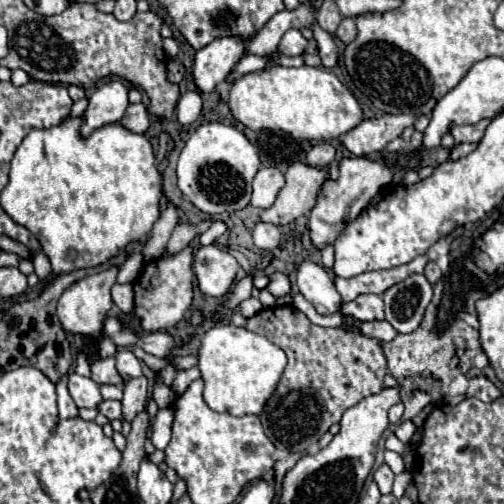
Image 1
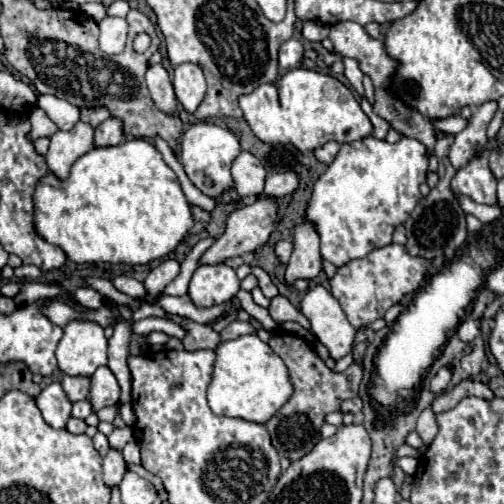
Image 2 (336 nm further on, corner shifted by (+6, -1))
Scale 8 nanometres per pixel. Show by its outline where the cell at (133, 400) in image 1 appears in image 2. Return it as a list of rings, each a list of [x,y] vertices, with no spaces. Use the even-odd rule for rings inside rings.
[[[118,450],[108,452],[108,456],[104,458],[104,484],[108,488],[114,488],[122,482],[122,476],[126,474],[126,462],[122,458],[122,454]]]

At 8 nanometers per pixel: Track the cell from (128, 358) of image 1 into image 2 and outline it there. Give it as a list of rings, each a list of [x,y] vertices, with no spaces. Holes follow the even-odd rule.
[[[108,366],[98,368],[90,376],[90,396],[88,396],[88,402],[92,404],[92,410],[98,412],[104,406],[118,404],[118,398],[120,398],[120,386],[118,386],[114,374],[110,372],[110,368]]]

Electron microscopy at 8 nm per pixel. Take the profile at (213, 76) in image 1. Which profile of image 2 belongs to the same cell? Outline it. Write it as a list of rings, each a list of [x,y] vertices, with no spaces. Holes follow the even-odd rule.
[[[180,64],[174,68],[174,92],[176,100],[184,106],[186,112],[194,112],[204,94],[206,94],[206,80],[196,64]]]

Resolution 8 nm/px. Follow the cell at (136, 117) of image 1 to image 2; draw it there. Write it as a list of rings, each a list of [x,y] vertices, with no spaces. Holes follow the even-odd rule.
[[[108,118],[94,130],[94,146],[118,146],[122,140],[124,132],[118,118]]]

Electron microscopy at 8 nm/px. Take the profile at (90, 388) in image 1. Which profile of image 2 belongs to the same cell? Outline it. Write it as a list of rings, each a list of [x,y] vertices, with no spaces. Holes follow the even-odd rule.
[[[52,382],[48,384],[40,396],[36,398],[36,404],[42,412],[42,418],[46,420],[46,424],[50,424],[52,428],[60,430],[66,428],[66,422],[70,418],[70,408],[72,402],[66,398],[60,382]]]

